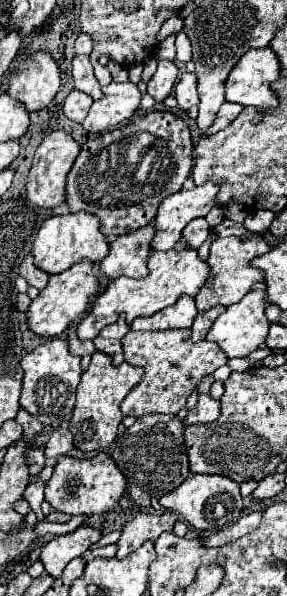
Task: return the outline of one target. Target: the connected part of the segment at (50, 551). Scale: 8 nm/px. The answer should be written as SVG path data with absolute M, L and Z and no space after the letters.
M86 524L78 526L74 532L68 532L68 534L62 534L62 536L56 536L52 538L42 554L40 554L40 560L46 568L46 572L54 578L62 576L62 570L66 568L66 564L76 558L76 556L84 556L88 546L98 542L102 538L100 530L96 528L90 528Z

